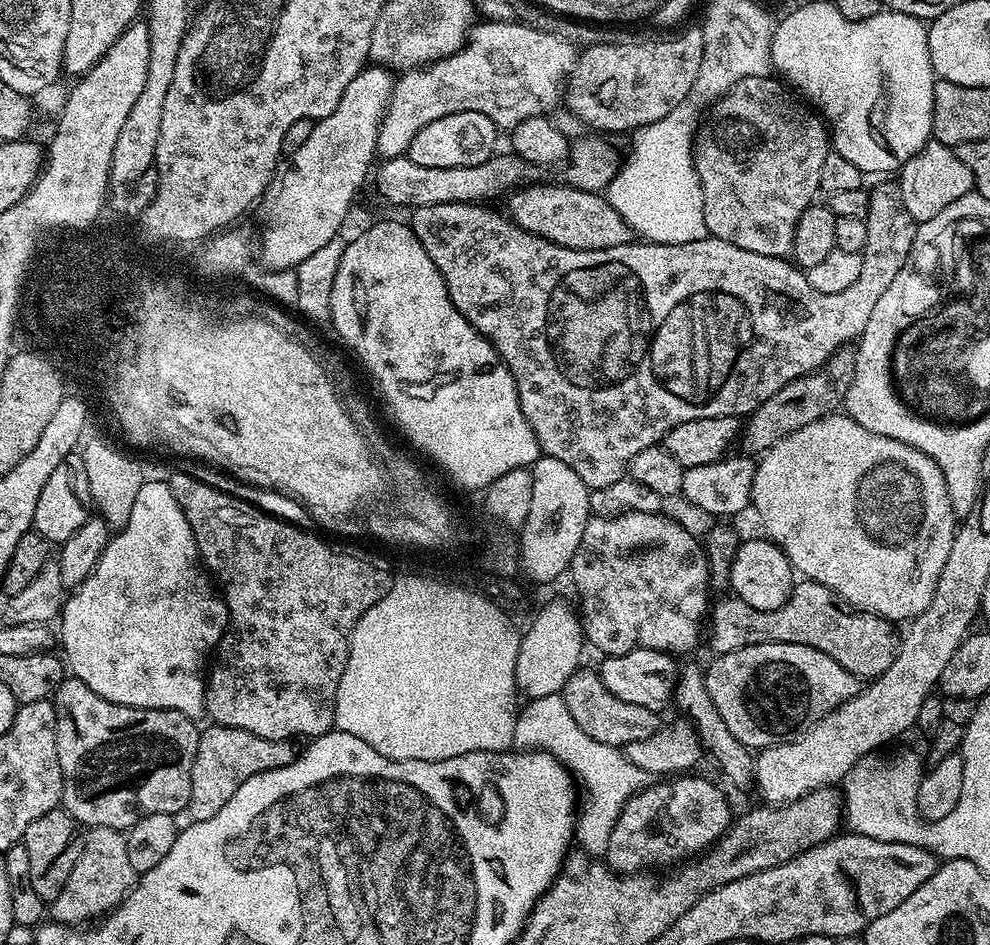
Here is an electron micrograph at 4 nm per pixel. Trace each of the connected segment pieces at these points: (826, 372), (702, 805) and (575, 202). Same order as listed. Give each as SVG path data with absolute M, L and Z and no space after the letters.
M842 347L821 368L782 386L778 394L766 398L766 402L762 402L762 406L758 406L747 417L738 437L739 451L744 454L763 454L782 442L782 438L794 434L794 430L802 430L802 426L810 426L810 422L818 422L818 418L839 413L854 382L856 354L855 347Z
M676 774L671 778L660 778L648 788L634 794L626 802L618 822L610 834L606 863L614 872L631 874L641 870L655 869L655 864L676 866L689 858L709 849L717 840L724 837L734 819L734 811L728 805L724 792L716 784L711 784L704 776L696 774Z
M567 182L536 183L521 186L507 197L507 215L522 230L546 238L558 246L578 250L606 250L633 243L632 227L610 206L607 195L600 192L584 192Z

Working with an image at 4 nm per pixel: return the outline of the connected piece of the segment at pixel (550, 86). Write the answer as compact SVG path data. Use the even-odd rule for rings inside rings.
M485 19L472 25L471 32L463 48L441 60L433 60L422 68L405 71L404 76L395 81L392 97L388 103L386 114L380 123L376 156L384 160L393 160L405 155L414 142L414 136L430 122L438 122L438 118L446 118L446 114L458 114L466 110L474 110L478 114L486 114L496 123L497 129L511 130L526 122L526 118L543 116L551 113L556 103L561 103L562 89L568 79L568 73L576 64L578 52L573 44L555 37L554 34L534 30L526 24L508 21L492 21Z

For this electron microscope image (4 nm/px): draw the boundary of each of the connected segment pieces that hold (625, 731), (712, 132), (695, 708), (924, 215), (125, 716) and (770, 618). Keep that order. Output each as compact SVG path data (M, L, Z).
M587 666L581 667L568 679L562 695L571 717L597 742L623 749L630 742L642 742L642 738L650 738L650 734L660 731L662 727L660 712L646 710L646 706L622 702L622 698L614 698L614 694L606 690L599 671L592 669L591 672Z
M771 75L744 77L732 89L725 93L724 96L716 100L707 109L702 123L696 129L696 134L692 142L692 157L694 158L694 166L698 174L698 182L702 186L704 217L706 218L706 226L708 227L708 236L713 240L721 240L722 242L730 242L734 246L742 246L742 250L751 250L754 254L766 254L767 256L784 258L791 253L792 243L794 242L794 230L798 226L798 218L802 218L804 211L813 204L820 192L822 162L830 151L830 133L825 121L815 111L805 107L779 79L776 79L777 81L772 79L773 77Z
M688 666L681 669L677 677L676 689L673 692L674 704L683 711L681 712L696 730L696 735L701 739L701 745L705 751L712 753L713 758L720 766L723 774L738 788L749 786L754 780L755 757L753 751L740 743L738 738L726 727L721 714L710 700L710 694L705 688L704 675L701 667Z
M930 142L918 154L914 154L914 158L906 161L903 168L899 169L899 176L898 187L902 194L902 202L917 222L932 220L938 214L942 214L946 206L958 202L958 198L973 191L972 175L966 167L966 162L958 158L955 148L935 142Z
M66 678L56 687L54 693L56 705L56 737L58 738L58 764L62 766L62 798L60 799L64 811L69 812L74 819L85 829L90 828L119 828L127 830L133 828L142 818L150 814L180 814L187 809L192 800L192 771L194 770L194 758L198 754L198 742L201 729L197 721L191 720L186 714L169 708L135 708L134 706L122 706L94 694L90 686L86 686L81 680Z
M801 579L793 583L790 598L778 610L754 610L746 602L729 598L711 605L706 620L706 644L719 654L742 650L755 644L797 644L822 650L838 666L861 678L875 678L883 674L899 653L901 633L891 620L864 612L848 604L841 596L813 580Z

